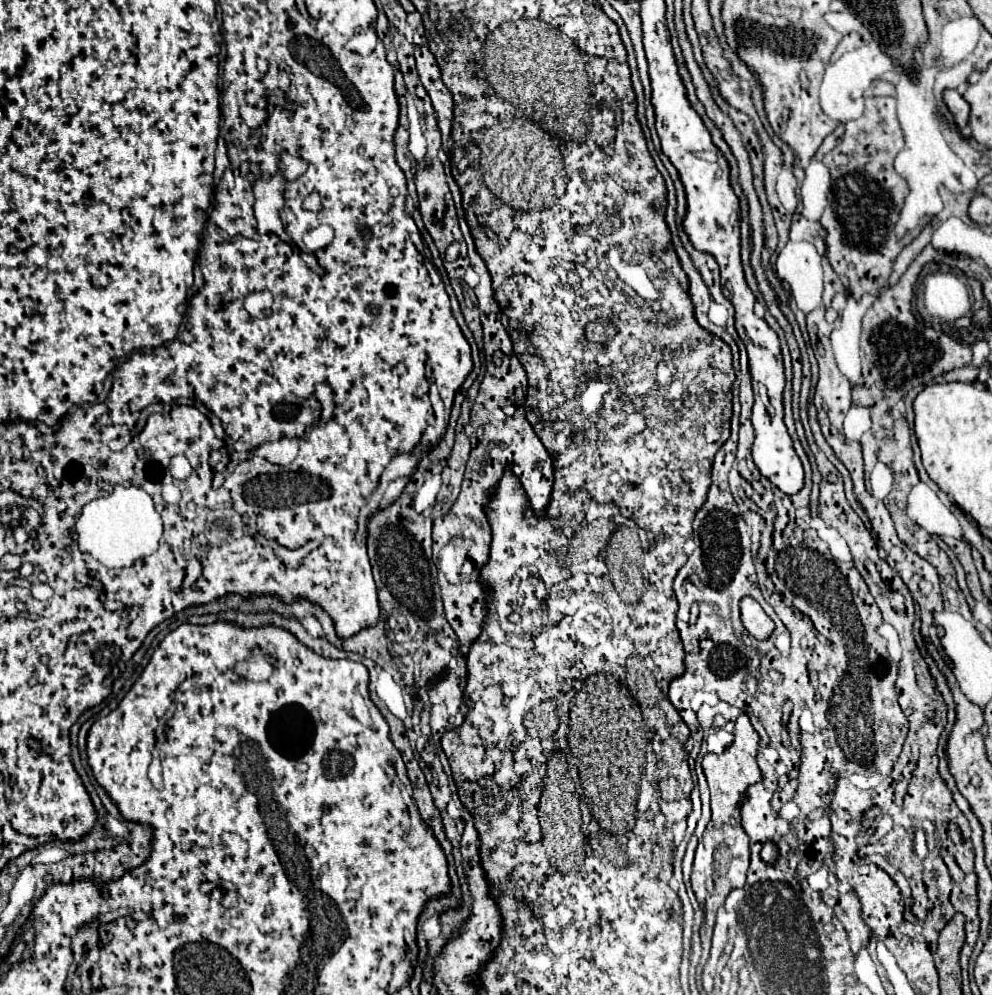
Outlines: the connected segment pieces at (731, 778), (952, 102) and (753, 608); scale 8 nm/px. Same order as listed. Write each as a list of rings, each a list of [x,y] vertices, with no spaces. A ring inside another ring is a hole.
[[[740,715],[736,719],[734,729],[734,743],[724,749],[724,753],[706,753],[702,757],[702,769],[706,773],[710,795],[712,795],[712,819],[706,825],[706,831],[698,843],[696,859],[692,867],[692,889],[694,895],[704,909],[704,923],[702,923],[702,959],[698,967],[702,967],[708,961],[710,955],[710,939],[714,929],[714,917],[718,907],[724,903],[728,893],[736,887],[744,887],[746,883],[746,871],[750,861],[750,839],[740,823],[740,803],[746,793],[746,789],[758,781],[762,781],[762,773],[756,763],[760,735],[752,727],[748,715]]]
[[[948,89],[948,91],[944,91],[944,101],[946,101],[948,109],[952,111],[954,121],[958,123],[958,127],[966,127],[968,117],[970,117],[970,105],[962,97],[962,93],[958,89]]]
[[[744,597],[740,601],[740,619],[746,631],[756,637],[758,641],[764,641],[772,635],[774,631],[774,621],[764,613],[760,603],[752,597]]]

